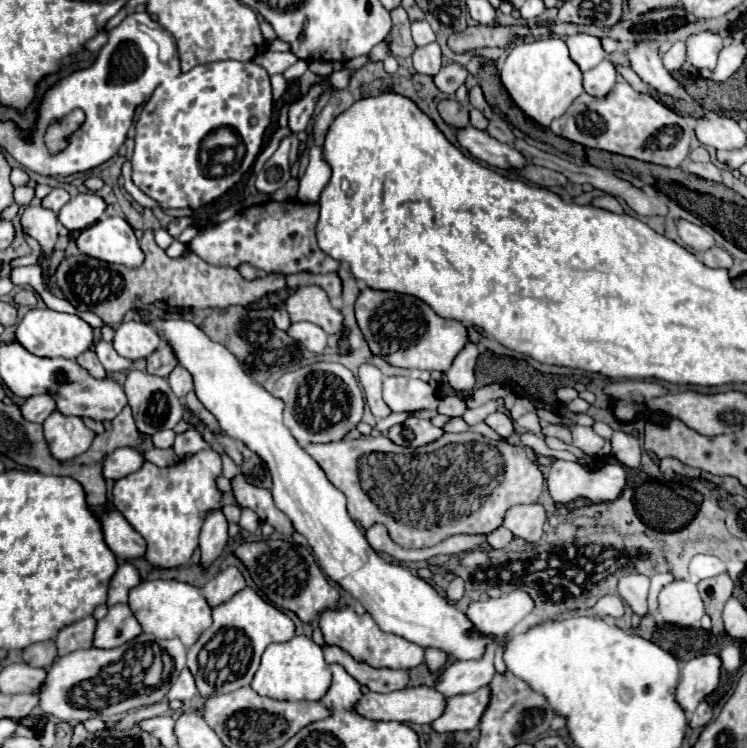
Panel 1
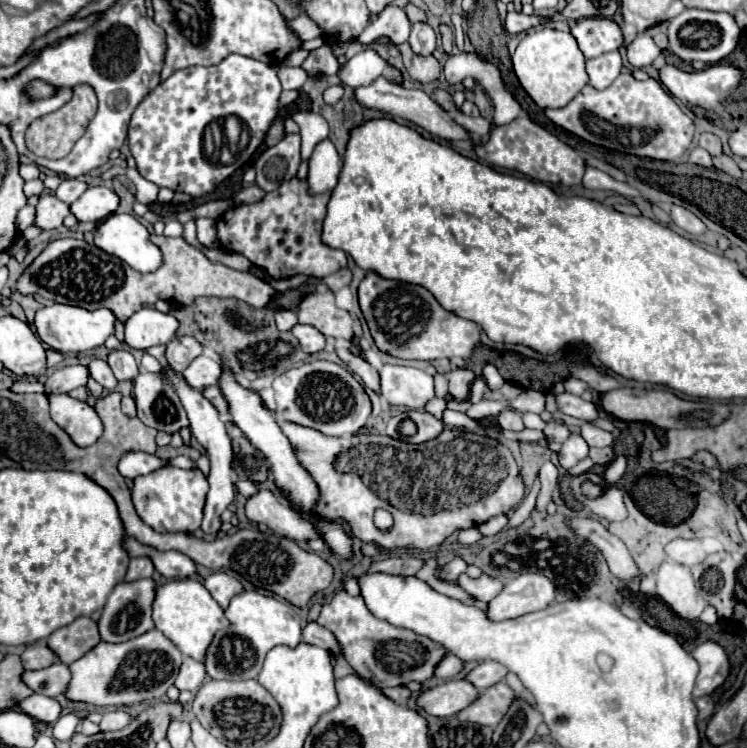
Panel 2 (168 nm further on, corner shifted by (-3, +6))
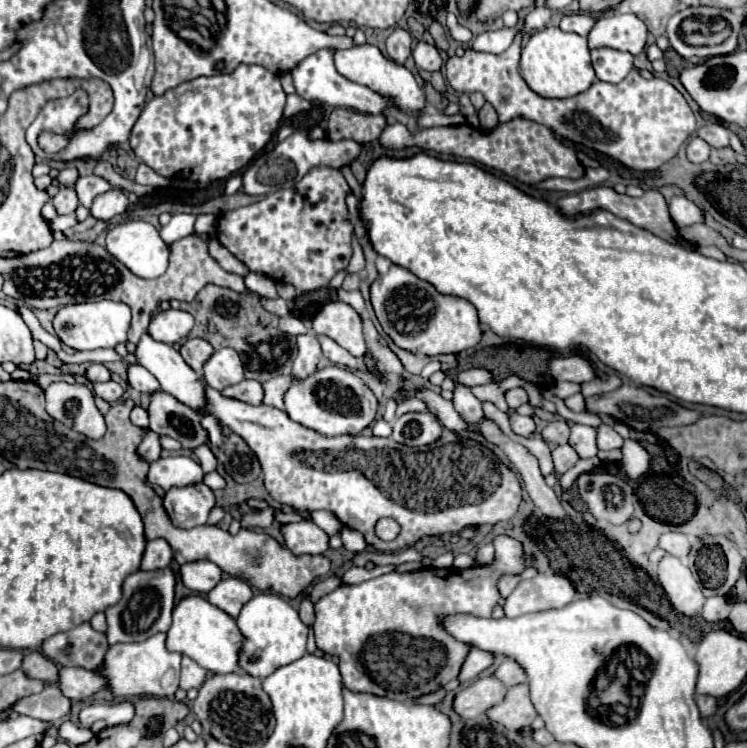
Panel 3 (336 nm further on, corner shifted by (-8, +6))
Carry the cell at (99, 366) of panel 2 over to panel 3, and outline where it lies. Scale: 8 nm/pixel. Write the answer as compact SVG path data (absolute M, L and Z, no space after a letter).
M94 382L92 388L94 388L96 396L100 396L102 400L106 400L110 404L116 404L124 396L124 390L122 390L120 384L100 384L100 382Z

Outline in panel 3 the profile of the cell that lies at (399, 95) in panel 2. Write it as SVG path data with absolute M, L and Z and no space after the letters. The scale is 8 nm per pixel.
M318 50L318 52L310 54L304 62L300 62L292 70L292 78L294 78L296 94L302 96L304 100L310 100L310 102L322 102L322 104L328 104L332 108L352 108L352 110L360 110L364 114L382 114L386 106L392 106L388 102L388 98L368 90L366 86L354 84L348 78L344 78L342 74L338 74L338 70L332 66L332 52L330 50Z

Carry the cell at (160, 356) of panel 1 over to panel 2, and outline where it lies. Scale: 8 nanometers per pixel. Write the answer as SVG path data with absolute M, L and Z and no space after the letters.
M177 336L167 344L165 360L175 372L183 372L191 360L195 360L203 352L203 346L191 336Z

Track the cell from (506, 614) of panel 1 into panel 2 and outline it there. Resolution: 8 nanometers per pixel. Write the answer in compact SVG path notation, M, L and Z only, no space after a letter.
M523 572L509 580L503 590L487 604L487 618L501 622L543 610L553 602L553 596L555 588L543 574Z

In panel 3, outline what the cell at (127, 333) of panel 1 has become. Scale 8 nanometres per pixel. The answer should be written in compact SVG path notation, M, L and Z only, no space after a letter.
M166 310L154 314L150 320L148 332L152 334L154 340L166 342L166 344L176 344L188 336L188 332L194 326L194 318L184 312L184 310Z

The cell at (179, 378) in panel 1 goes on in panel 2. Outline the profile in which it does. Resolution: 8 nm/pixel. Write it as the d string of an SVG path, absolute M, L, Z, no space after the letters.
M199 356L195 358L183 372L181 372L181 378L195 390L203 390L207 386L213 386L217 384L219 380L219 370L221 370L221 364L207 358L207 356Z

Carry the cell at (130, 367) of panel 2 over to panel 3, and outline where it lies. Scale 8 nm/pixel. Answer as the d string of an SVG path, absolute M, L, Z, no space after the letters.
M130 366L128 368L128 382L134 390L152 396L154 392L160 392L160 384L156 382L156 378L152 378L152 374L148 374L148 370L144 370L142 366Z

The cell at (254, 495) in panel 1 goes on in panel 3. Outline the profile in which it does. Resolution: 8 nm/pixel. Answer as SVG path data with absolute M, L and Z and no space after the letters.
M302 520L298 524L282 524L282 538L288 550L296 556L302 554L324 554L330 546L330 536L318 528L312 520Z

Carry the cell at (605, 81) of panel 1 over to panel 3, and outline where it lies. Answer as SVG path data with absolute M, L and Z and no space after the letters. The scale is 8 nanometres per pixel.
M594 48L592 64L598 80L620 82L634 68L634 56L614 48Z

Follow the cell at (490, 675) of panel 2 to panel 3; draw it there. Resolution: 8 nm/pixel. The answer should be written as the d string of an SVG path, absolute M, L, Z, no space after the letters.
M512 658L504 660L504 662L498 666L498 670L494 672L494 676L500 678L500 680L504 682L504 686L508 686L508 688L526 682L526 672L524 672L524 668L522 668L516 660L512 660Z

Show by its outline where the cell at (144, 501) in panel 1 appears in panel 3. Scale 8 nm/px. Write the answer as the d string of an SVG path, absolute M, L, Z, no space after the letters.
M206 484L172 488L164 496L164 508L172 524L178 528L196 528L206 524L214 506L214 492Z

